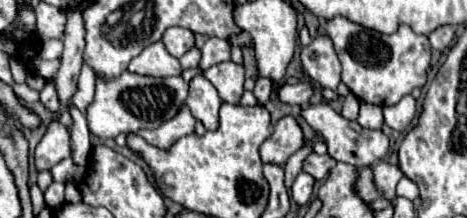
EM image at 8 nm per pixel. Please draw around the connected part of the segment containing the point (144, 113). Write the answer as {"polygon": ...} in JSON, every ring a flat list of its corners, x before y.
{"polygon":[[123,72,117,80,105,82,97,78,97,90,95,100,87,108,87,122,93,136,107,140,117,138,119,134,139,132,143,128,159,128,163,122,175,118,179,110,185,106,189,94,189,84,183,80,183,76,171,76,171,78,153,78,153,76,141,76]]}

